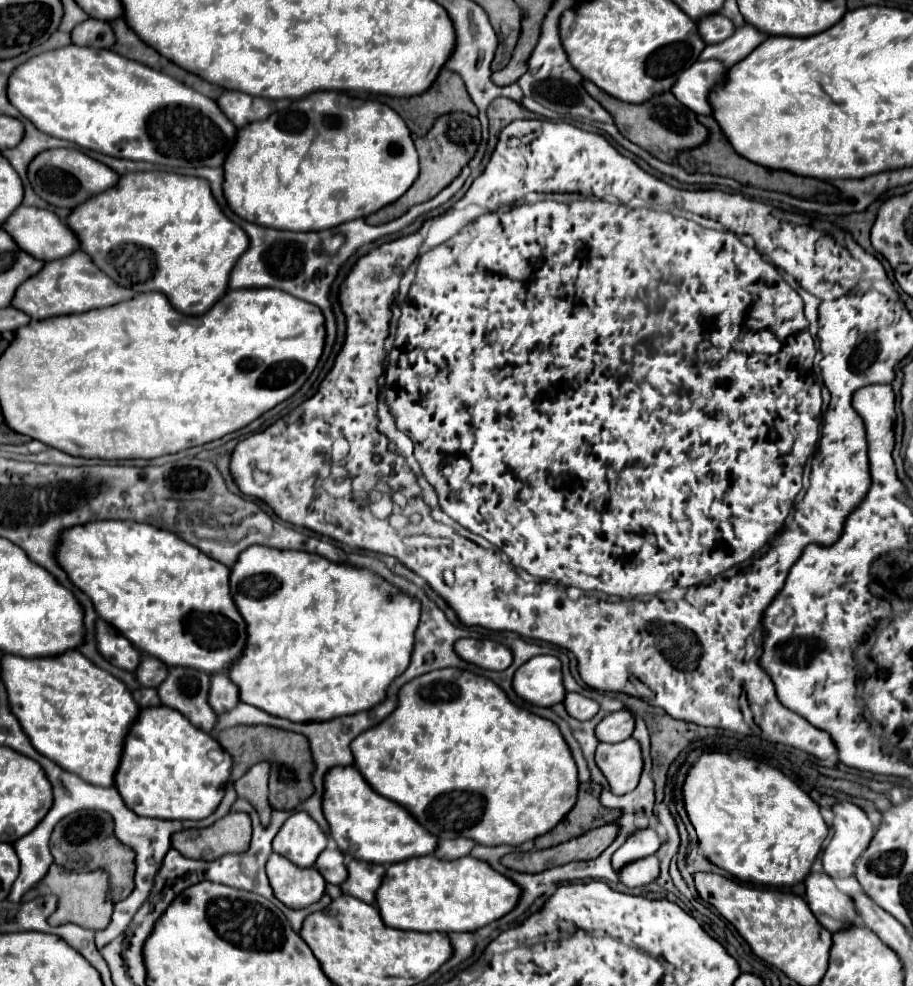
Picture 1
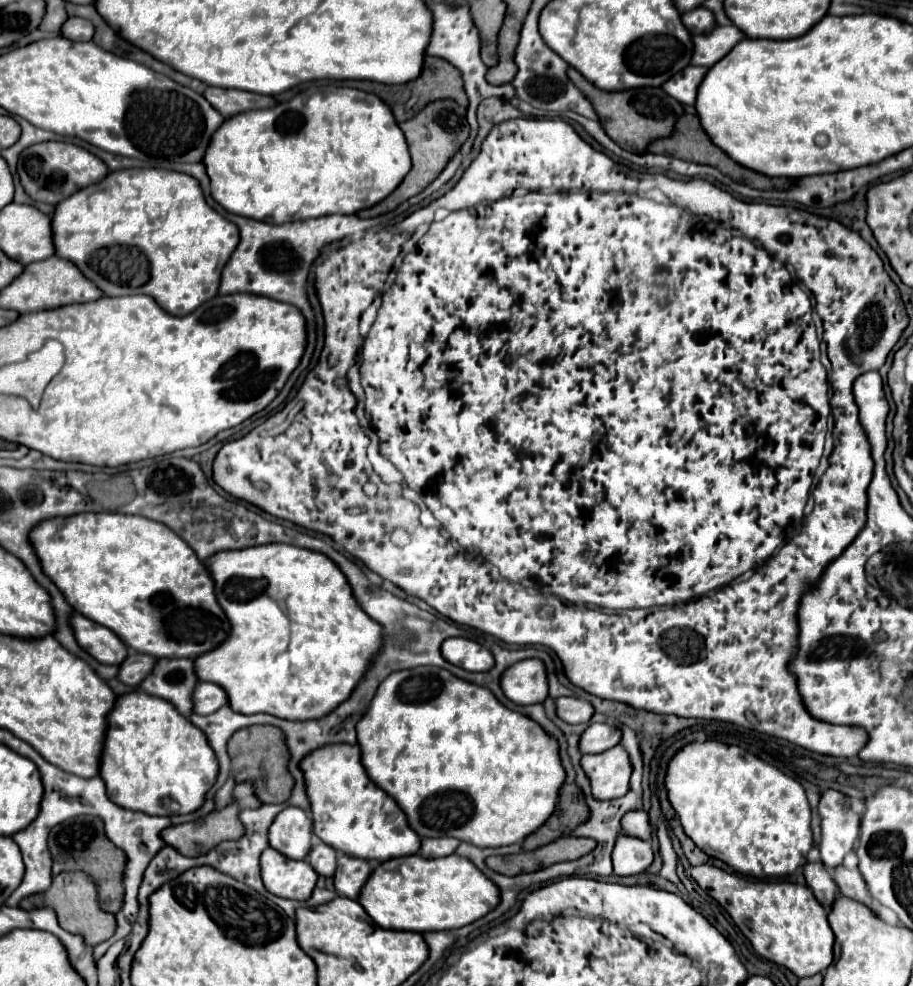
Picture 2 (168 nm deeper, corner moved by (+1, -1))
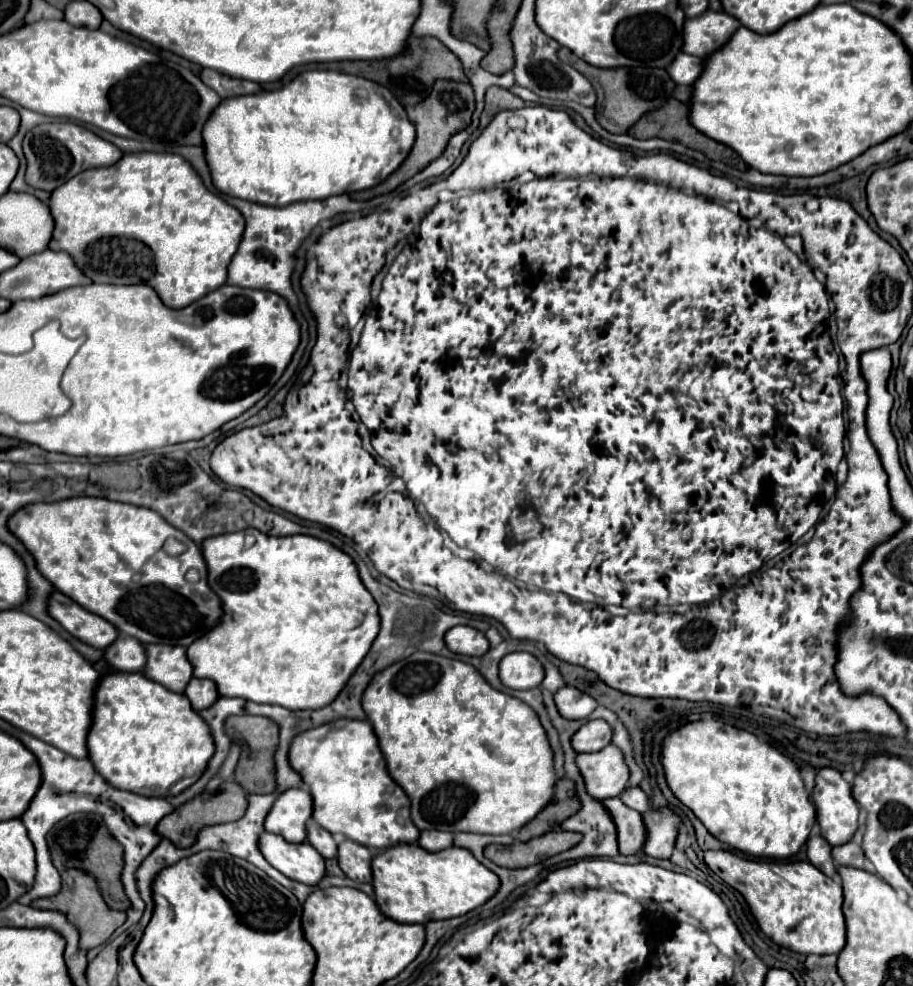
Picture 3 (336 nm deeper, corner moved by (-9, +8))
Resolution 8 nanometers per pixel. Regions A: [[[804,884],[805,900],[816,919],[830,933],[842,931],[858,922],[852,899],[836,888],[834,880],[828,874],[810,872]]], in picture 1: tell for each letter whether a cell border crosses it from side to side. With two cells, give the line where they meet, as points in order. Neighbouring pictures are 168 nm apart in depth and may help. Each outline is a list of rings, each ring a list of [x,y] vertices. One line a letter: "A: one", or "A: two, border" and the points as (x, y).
A: one

